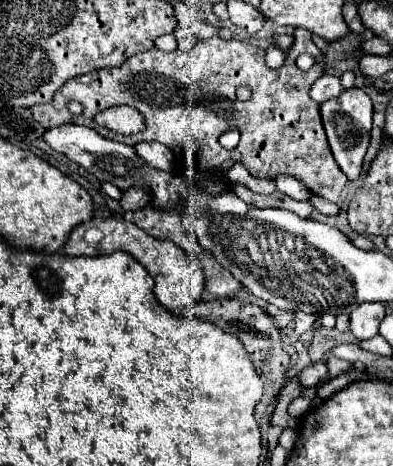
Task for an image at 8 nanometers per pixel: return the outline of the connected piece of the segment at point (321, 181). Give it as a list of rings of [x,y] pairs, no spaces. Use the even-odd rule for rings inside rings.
[[[296,29],[294,31],[294,49],[290,51],[286,65],[282,69],[268,69],[264,63],[264,49],[248,43],[248,41],[238,41],[238,39],[222,39],[222,37],[210,37],[204,41],[198,41],[196,47],[190,53],[164,53],[158,49],[150,49],[144,53],[136,53],[130,57],[124,65],[120,67],[106,67],[98,71],[90,71],[78,77],[72,77],[54,93],[54,99],[44,103],[44,105],[34,105],[30,111],[34,119],[44,127],[56,127],[64,123],[76,123],[76,125],[88,125],[90,129],[96,129],[102,137],[122,141],[122,143],[140,143],[140,141],[160,141],[168,145],[174,153],[174,173],[184,175],[190,181],[194,181],[194,187],[198,191],[206,191],[217,195],[220,192],[230,189],[224,183],[211,184],[210,176],[206,176],[206,171],[212,171],[220,179],[220,171],[228,171],[238,159],[244,163],[244,167],[250,171],[250,175],[260,177],[260,179],[276,179],[278,175],[290,175],[302,181],[314,195],[320,195],[328,201],[338,201],[344,185],[348,183],[348,177],[342,173],[338,163],[332,157],[332,151],[328,147],[328,139],[322,127],[322,119],[318,115],[318,105],[310,99],[308,91],[312,83],[324,73],[324,59],[320,55],[320,49],[312,43],[312,35],[306,29]],[[302,53],[312,53],[316,63],[308,71],[302,71],[296,67],[296,57]],[[238,85],[250,85],[252,97],[248,101],[238,101],[236,99],[236,87]],[[70,103],[78,103],[80,111],[72,113]],[[112,105],[130,105],[138,109],[144,115],[144,125],[146,129],[140,131],[138,135],[118,135],[106,127],[98,127],[94,123],[94,115],[106,107]],[[238,127],[242,137],[240,143],[234,149],[224,149],[218,139],[222,133],[228,129]]]

